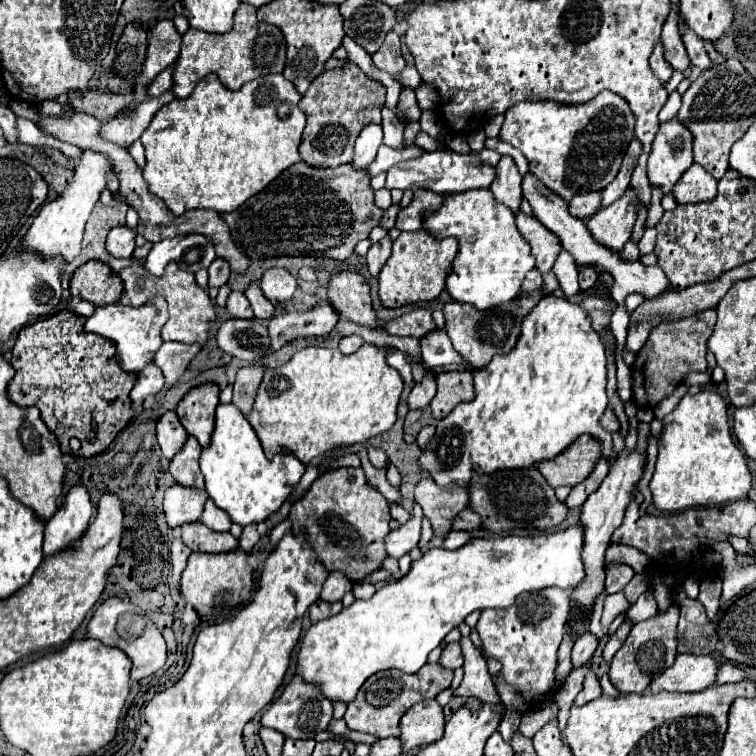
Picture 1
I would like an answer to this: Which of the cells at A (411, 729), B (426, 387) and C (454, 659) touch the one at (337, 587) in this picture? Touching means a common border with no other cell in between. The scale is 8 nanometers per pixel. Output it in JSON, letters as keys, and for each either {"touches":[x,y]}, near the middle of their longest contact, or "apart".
{"A":"apart","B":"apart","C":"apart"}

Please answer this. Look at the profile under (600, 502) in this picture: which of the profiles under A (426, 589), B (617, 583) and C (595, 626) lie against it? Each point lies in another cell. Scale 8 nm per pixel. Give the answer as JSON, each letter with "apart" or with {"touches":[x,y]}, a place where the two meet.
{"A":{"touches":[582,558]},"B":{"touches":[604,575]},"C":{"touches":[595,598]}}

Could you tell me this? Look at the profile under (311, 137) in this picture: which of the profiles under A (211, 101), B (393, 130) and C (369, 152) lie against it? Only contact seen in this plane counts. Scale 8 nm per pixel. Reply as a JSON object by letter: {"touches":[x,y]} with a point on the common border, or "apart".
{"A":{"touches":[303,129]},"B":{"touches":[381,115]},"C":{"touches":[358,136]}}

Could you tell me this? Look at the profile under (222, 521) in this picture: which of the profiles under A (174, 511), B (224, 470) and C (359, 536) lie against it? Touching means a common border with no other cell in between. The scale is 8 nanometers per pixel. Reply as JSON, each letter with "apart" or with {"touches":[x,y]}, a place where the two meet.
{"A":{"touches":[203,509]},"B":{"touches":[222,509]},"C":"apart"}

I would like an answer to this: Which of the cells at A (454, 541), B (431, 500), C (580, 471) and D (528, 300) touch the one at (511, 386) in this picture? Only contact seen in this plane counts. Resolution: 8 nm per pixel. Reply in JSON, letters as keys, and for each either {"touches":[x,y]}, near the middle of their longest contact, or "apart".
{"A":"apart","B":{"touches":[443,484]},"C":{"touches":[564,449]},"D":{"touches":[516,340]}}

